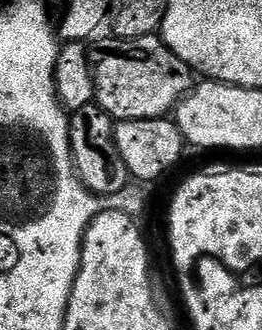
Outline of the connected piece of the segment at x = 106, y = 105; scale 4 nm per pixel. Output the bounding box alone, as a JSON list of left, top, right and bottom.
[88,35,195,122]

